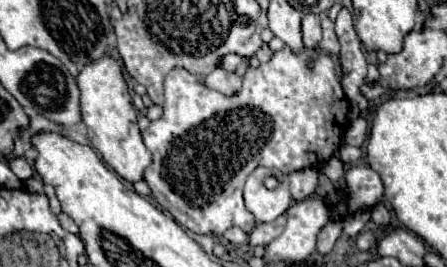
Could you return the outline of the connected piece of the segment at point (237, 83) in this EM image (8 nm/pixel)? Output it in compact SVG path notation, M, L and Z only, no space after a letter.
M217 67L215 71L211 71L205 79L205 85L215 89L215 91L221 91L225 95L233 95L241 89L241 77L231 73L231 71L225 71L221 67Z

